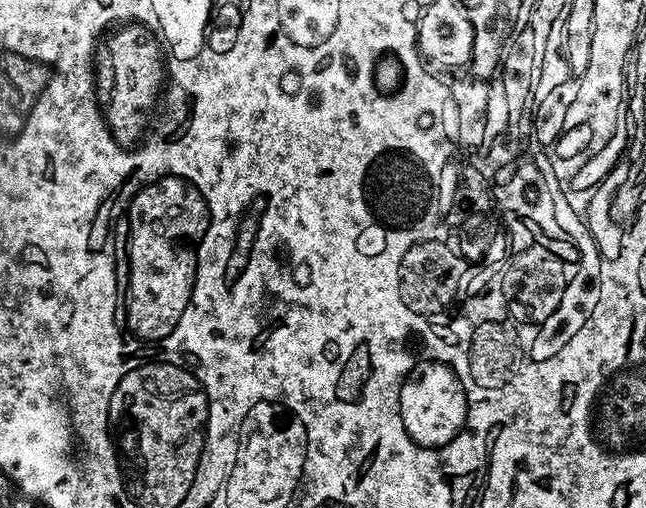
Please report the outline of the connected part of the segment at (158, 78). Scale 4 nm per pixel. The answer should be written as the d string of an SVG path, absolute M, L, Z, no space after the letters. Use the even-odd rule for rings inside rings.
M125 23L109 31L99 41L94 53L94 83L107 131L119 144L135 145L145 135L149 127L148 115L157 107L156 95L159 92L161 95L165 80L166 60L160 57L160 44L155 34L143 23Z

